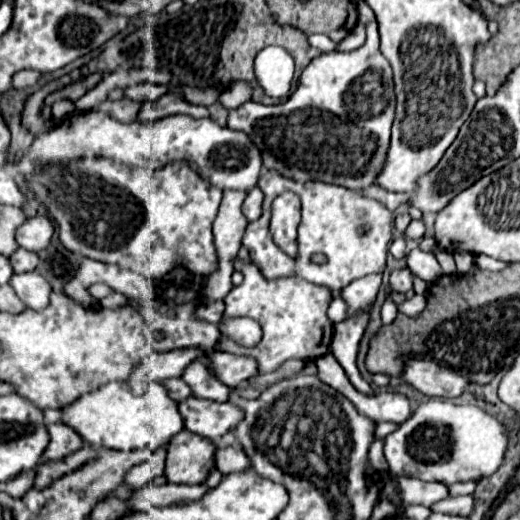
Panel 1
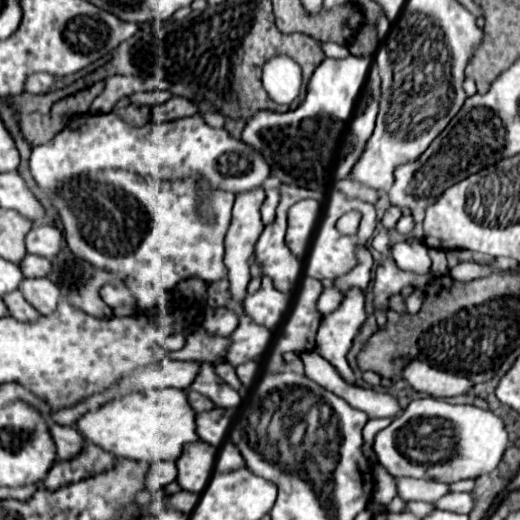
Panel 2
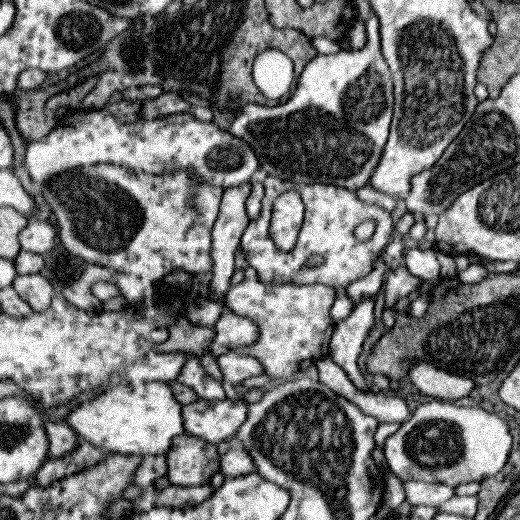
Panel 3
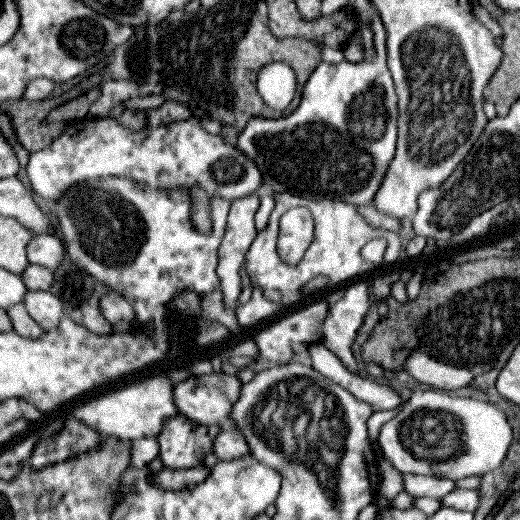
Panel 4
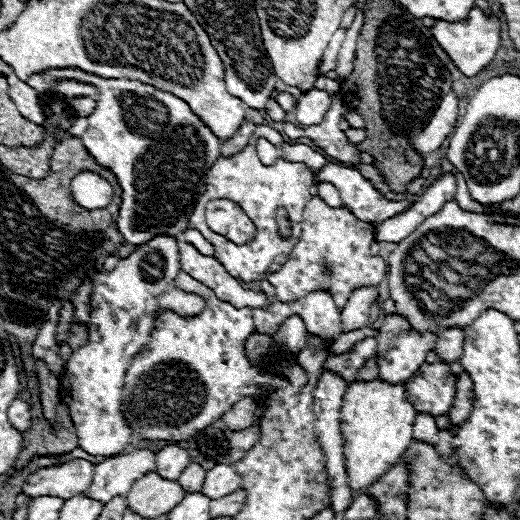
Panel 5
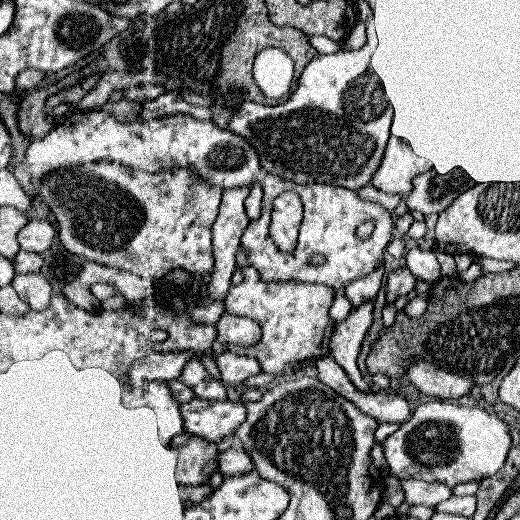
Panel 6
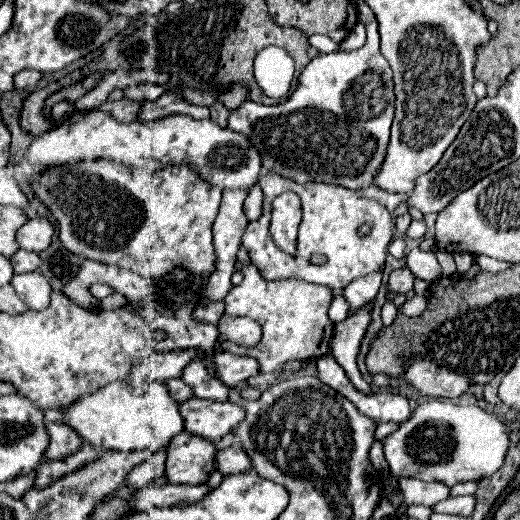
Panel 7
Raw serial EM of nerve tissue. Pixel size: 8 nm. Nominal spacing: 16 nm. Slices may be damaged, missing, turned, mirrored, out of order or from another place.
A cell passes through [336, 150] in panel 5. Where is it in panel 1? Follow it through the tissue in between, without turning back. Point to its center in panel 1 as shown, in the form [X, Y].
[402, 281]

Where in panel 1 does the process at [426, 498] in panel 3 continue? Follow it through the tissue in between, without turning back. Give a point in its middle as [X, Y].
[414, 492]

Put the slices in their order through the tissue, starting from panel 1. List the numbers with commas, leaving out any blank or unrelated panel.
1, 7, 6, 3, 2, 4, 5

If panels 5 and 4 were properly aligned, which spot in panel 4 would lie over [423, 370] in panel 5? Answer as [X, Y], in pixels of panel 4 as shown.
[198, 428]

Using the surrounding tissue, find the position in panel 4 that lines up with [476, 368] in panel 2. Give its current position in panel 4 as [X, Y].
[474, 357]

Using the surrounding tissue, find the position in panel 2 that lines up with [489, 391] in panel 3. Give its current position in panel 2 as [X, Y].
[484, 389]

